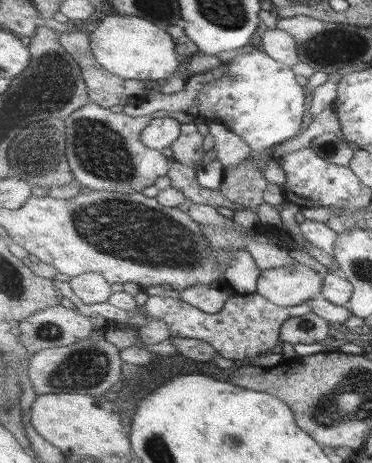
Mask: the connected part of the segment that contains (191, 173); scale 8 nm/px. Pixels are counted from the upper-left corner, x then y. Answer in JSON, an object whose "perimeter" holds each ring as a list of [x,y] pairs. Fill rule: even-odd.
{"perimeter":[[[172,161],[169,164],[170,172],[168,177],[173,180],[173,187],[181,190],[188,198],[198,204],[209,204],[210,206],[223,206],[232,211],[244,209],[244,206],[232,202],[225,198],[219,190],[204,188],[197,178],[197,169],[186,166],[178,161]]]}

